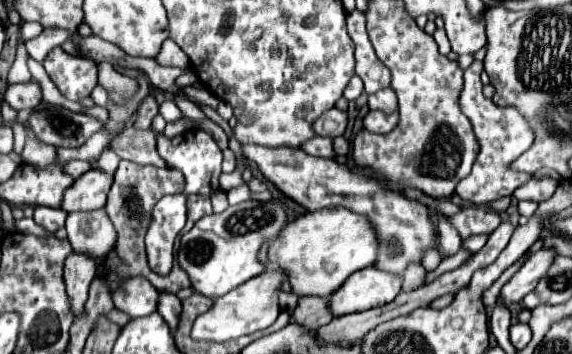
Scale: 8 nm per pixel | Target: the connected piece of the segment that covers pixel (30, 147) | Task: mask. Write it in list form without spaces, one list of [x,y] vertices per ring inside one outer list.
[[[27,140],[21,158],[25,164],[35,164],[35,166],[47,168],[56,161],[57,148],[49,146],[49,144],[39,144],[37,140]]]

